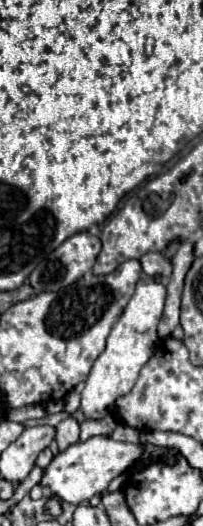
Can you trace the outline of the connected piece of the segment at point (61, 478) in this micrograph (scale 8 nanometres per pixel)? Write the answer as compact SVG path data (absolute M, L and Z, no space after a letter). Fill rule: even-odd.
M91 437L57 453L49 467L45 467L41 485L47 485L53 491L53 495L67 503L85 503L91 497L105 493L115 477L125 473L129 467L133 467L133 463L137 463L143 457L143 451L145 447L141 443L123 443L111 437Z

